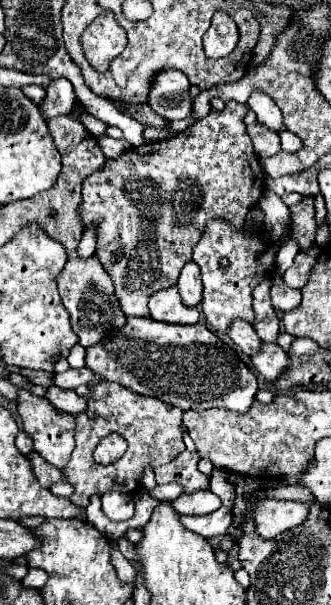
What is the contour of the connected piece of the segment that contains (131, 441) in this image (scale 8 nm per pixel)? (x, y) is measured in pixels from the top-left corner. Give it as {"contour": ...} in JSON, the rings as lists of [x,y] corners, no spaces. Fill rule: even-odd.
{"contour":[[[98,382],[90,386],[90,394],[86,398],[86,410],[80,414],[74,414],[76,428],[76,448],[70,456],[70,464],[62,468],[62,474],[66,476],[66,482],[74,486],[74,494],[70,496],[70,502],[76,506],[86,508],[90,504],[90,498],[94,494],[102,496],[110,490],[122,492],[122,494],[136,494],[142,484],[144,470],[158,468],[162,464],[168,464],[174,460],[180,452],[184,452],[184,438],[182,438],[182,410],[174,408],[162,400],[150,398],[150,396],[138,396],[120,384],[114,382]],[[118,432],[126,438],[128,450],[126,454],[108,466],[100,466],[92,460],[92,452],[100,438]]]}

